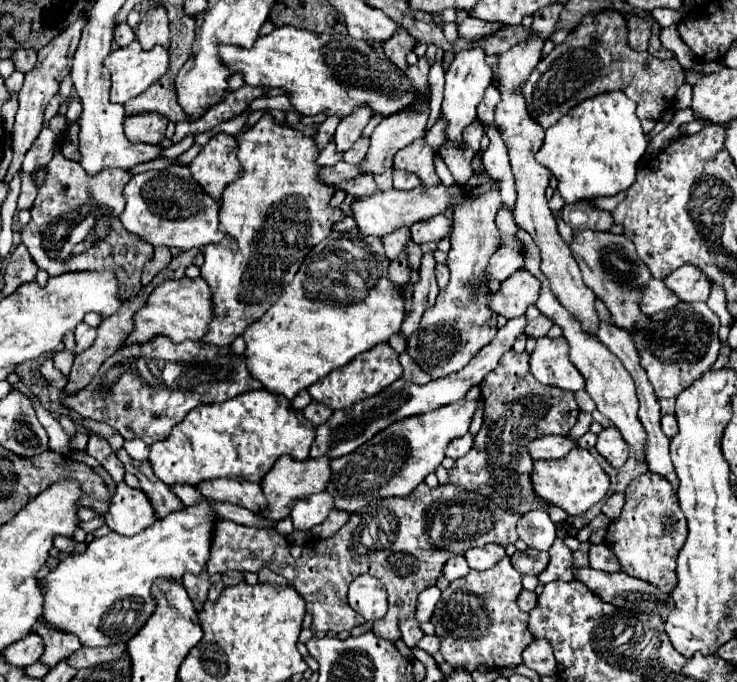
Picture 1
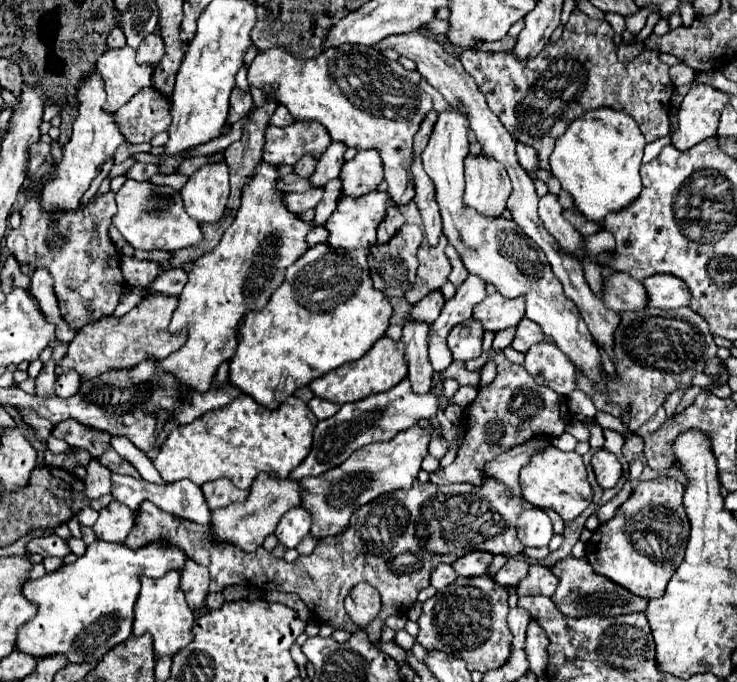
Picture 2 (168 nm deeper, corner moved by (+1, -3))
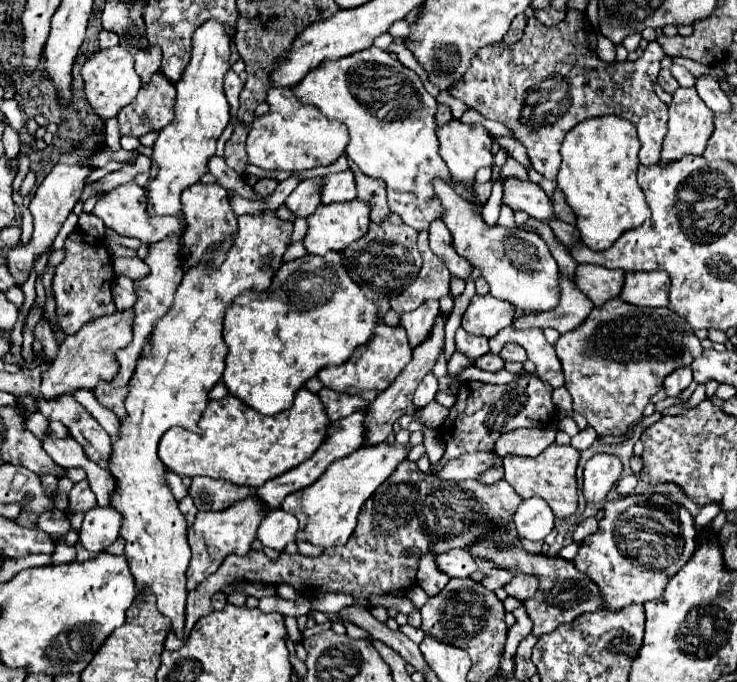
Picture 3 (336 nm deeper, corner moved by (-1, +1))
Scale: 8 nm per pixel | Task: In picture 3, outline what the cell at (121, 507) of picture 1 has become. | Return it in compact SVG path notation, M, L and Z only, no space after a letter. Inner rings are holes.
M95 506L85 514L79 540L91 552L101 552L119 538L123 516L113 506Z

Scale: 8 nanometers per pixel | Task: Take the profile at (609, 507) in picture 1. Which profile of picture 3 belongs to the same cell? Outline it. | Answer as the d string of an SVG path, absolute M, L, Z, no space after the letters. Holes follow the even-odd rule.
M587 424L587 428L583 432L579 432L577 436L571 438L571 446L577 448L577 450L587 450L595 440L597 440L597 432L595 432L593 426Z

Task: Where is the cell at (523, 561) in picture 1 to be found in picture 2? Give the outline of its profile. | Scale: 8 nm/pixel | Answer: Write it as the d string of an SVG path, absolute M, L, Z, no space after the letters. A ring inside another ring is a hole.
M509 560L497 574L495 574L495 584L499 586L515 586L519 580L523 580L523 576L527 576L529 564L521 562L521 560Z

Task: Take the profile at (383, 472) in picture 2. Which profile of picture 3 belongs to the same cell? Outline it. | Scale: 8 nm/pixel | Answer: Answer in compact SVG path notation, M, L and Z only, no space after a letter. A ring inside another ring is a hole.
M375 444L375 446L361 446L353 456L345 456L345 460L337 460L337 464L331 464L325 470L325 476L317 480L317 484L311 484L309 488L291 492L281 508L285 512L291 512L299 520L299 532L297 540L311 542L321 548L333 548L347 544L355 524L357 514L361 506L367 502L367 498L397 470L397 466L407 460L411 446L409 444Z

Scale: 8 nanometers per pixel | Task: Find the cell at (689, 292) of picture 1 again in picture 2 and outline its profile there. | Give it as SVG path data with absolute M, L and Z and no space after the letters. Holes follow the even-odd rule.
M655 274L643 280L647 292L647 308L679 308L687 306L687 286L671 274Z

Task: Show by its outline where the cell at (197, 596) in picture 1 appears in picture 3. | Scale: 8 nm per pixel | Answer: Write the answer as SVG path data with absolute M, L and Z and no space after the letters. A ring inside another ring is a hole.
M253 494L245 500L239 500L237 504L231 504L229 508L225 508L221 512L199 512L187 532L191 554L193 554L191 564L187 568L187 588L195 590L209 574L213 574L219 568L219 564L225 556L229 556L229 554L245 556L251 550L251 544L255 542L255 536L257 536L257 528L267 512L269 512L269 508L265 508L263 500L257 494Z

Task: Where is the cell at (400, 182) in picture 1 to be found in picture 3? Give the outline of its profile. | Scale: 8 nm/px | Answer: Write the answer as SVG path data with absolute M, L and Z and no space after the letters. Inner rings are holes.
M371 46L367 50L355 52L353 56L343 56L341 60L325 60L321 68L309 70L309 74L299 84L291 86L291 92L301 100L301 104L317 106L327 118L335 118L349 128L351 140L345 148L345 154L361 168L363 174L387 182L389 208L393 208L393 212L399 214L405 224L409 224L415 230L427 230L429 224L437 216L441 216L443 208L431 182L437 176L447 182L451 182L451 178L445 162L437 152L439 148L439 140L435 136L437 102L425 90L421 78L411 68L391 58L389 52Z

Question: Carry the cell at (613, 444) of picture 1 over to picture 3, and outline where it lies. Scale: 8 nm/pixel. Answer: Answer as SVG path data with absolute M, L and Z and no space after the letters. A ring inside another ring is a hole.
M595 454L585 464L583 494L587 502L603 502L607 492L619 482L623 472L621 458L615 454Z

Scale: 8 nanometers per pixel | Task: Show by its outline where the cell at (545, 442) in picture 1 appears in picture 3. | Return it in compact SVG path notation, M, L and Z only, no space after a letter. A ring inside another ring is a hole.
M495 450L489 452L475 452L475 454L461 454L459 458L453 458L441 472L435 476L441 480L467 480L467 478L479 478L485 470L501 466L503 458L497 456Z

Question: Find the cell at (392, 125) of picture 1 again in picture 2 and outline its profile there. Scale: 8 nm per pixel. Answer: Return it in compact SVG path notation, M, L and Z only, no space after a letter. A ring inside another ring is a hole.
M359 152L341 168L341 194L359 198L373 190L383 180L383 164L377 152Z

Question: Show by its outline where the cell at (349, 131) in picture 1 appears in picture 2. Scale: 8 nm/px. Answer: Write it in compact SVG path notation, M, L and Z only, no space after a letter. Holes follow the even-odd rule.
M335 142L327 148L327 152L319 158L315 172L309 178L309 182L311 182L313 188L325 188L325 184L329 180L333 180L333 178L339 176L339 170L341 170L341 166L345 162L343 160L343 152L345 152L343 146L335 144Z

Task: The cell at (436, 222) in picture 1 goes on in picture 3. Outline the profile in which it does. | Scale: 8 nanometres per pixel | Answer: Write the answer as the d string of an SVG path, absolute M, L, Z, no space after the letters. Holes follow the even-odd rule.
M389 214L389 220L381 224L371 224L369 232L345 248L345 266L349 270L349 276L363 288L367 298L381 300L391 298L403 292L419 274L421 268L421 254L415 248L417 242L417 230L409 228L397 214Z

